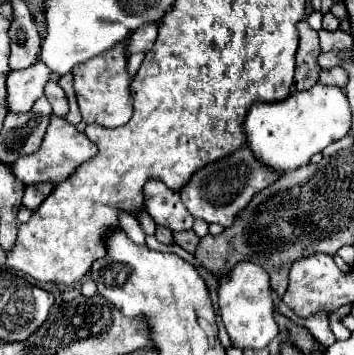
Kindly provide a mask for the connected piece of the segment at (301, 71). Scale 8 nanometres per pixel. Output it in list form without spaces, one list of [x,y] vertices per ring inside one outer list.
[[[305,18],[297,24],[297,32],[299,32],[299,48],[297,48],[297,66],[295,66],[293,88],[307,90],[319,82],[319,74],[323,72],[323,68],[317,62],[317,58],[321,54],[321,46],[319,46],[317,32],[307,24]]]

